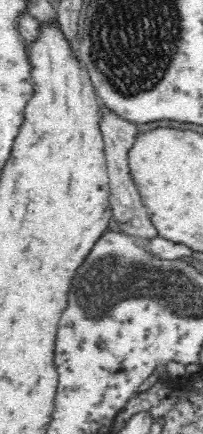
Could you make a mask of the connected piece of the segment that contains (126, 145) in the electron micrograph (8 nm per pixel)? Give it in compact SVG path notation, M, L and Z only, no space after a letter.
M97 96L99 128L102 132L102 140L104 142L104 153L107 161L107 172L109 175L109 184L111 187L110 203L113 209L113 217L116 220L120 230L127 235L135 235L141 238L157 238L159 231L153 225L153 221L149 218L147 209L141 202L138 190L135 188L134 182L130 175L130 168L127 160L127 153L133 146L137 137L139 124L127 120L115 111L109 109L107 104L100 102Z

